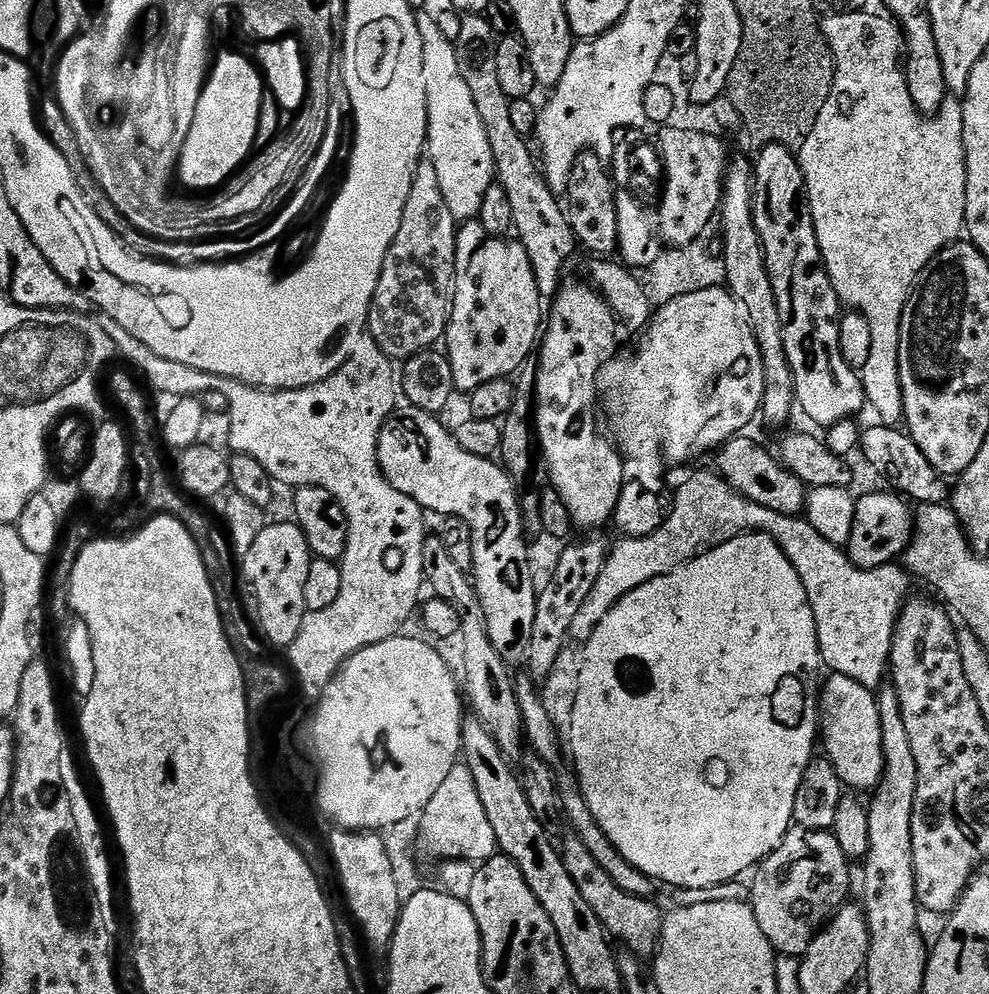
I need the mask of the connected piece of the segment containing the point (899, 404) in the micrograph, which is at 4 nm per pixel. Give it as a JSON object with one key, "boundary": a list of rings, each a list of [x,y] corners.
{"boundary":[[[840,12],[837,16],[827,17],[825,15],[823,17],[824,37],[828,40],[828,48],[832,51],[832,59],[836,62],[836,77],[830,98],[818,114],[818,122],[814,122],[806,142],[798,149],[798,159],[806,182],[808,205],[810,206],[810,214],[814,218],[814,230],[818,234],[818,246],[826,270],[830,274],[830,282],[838,294],[841,305],[845,309],[861,312],[866,318],[866,322],[870,324],[870,338],[872,339],[870,362],[866,362],[866,366],[862,370],[865,401],[870,405],[870,408],[873,408],[880,415],[877,416],[879,423],[883,424],[885,428],[895,428],[904,424],[904,403],[902,402],[900,363],[898,362],[902,314],[922,270],[942,249],[947,248],[950,244],[957,243],[965,231],[966,158],[964,157],[964,143],[962,142],[962,126],[964,123],[962,122],[961,101],[956,98],[949,98],[945,100],[940,111],[932,115],[921,114],[916,109],[910,98],[910,90],[904,81],[901,49],[897,45],[897,49],[892,45],[892,40],[899,41],[901,39],[902,32],[891,19],[888,20],[883,20],[882,17],[875,16],[872,12]]]}

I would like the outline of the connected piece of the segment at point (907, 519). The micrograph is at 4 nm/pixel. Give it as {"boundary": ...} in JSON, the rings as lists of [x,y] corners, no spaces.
{"boundary":[[[883,491],[872,492],[869,496],[859,497],[856,500],[856,513],[852,519],[846,551],[854,566],[859,568],[877,568],[883,564],[899,561],[912,540],[914,512],[909,501],[895,491]]]}

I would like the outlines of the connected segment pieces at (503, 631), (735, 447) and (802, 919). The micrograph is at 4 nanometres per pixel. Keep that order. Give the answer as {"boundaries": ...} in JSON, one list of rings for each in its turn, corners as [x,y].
{"boundaries":[[[[411,406],[397,407],[380,431],[380,469],[394,490],[414,498],[429,513],[437,512],[440,518],[461,520],[470,526],[474,538],[474,583],[482,602],[482,614],[486,614],[486,630],[490,630],[490,642],[494,642],[494,650],[502,654],[509,666],[523,665],[528,659],[534,634],[534,610],[538,593],[531,581],[530,544],[524,541],[524,516],[520,513],[520,496],[516,493],[518,486],[507,469],[497,461],[470,454],[470,450],[462,447],[459,439],[453,433],[451,436],[447,426],[440,420],[442,419],[426,410]]],[[[748,434],[732,437],[715,456],[715,471],[724,477],[734,491],[744,495],[750,502],[766,506],[766,510],[774,510],[783,516],[800,516],[807,509],[809,489],[806,485],[784,467],[773,453],[771,456],[762,445],[755,444]]],[[[798,826],[790,828],[778,850],[771,852],[757,867],[750,903],[762,932],[779,955],[801,957],[818,931],[847,903],[850,867],[851,861],[839,845],[835,833],[810,831]]]]}

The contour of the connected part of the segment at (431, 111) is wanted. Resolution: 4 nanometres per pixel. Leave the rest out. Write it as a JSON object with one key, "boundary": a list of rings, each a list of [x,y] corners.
{"boundary":[[[428,10],[416,12],[418,30],[422,34],[422,70],[426,74],[426,106],[428,107],[428,138],[426,156],[438,173],[442,198],[450,206],[450,214],[458,222],[472,222],[479,217],[486,190],[496,180],[496,163],[486,138],[486,126],[474,106],[474,97],[458,74],[458,54],[451,35],[440,29],[440,24]]]}

